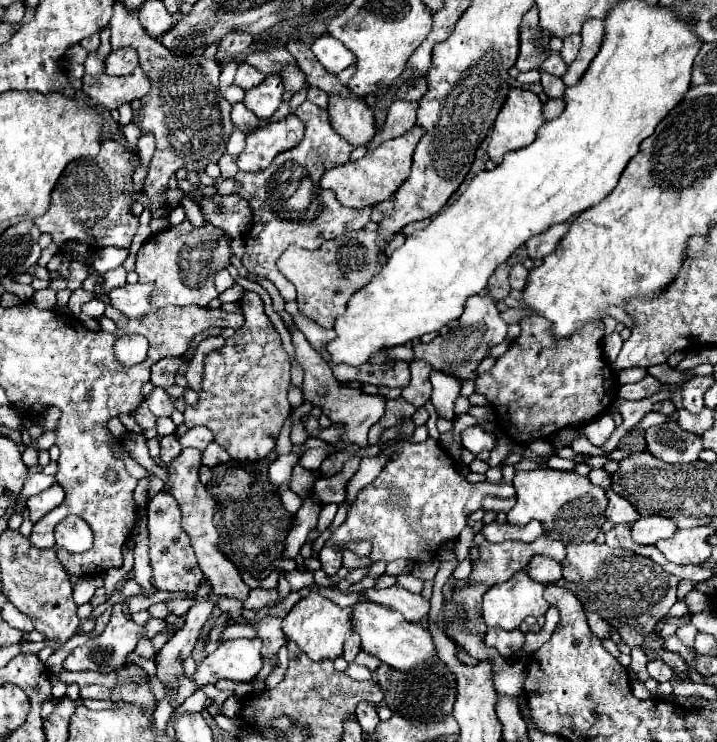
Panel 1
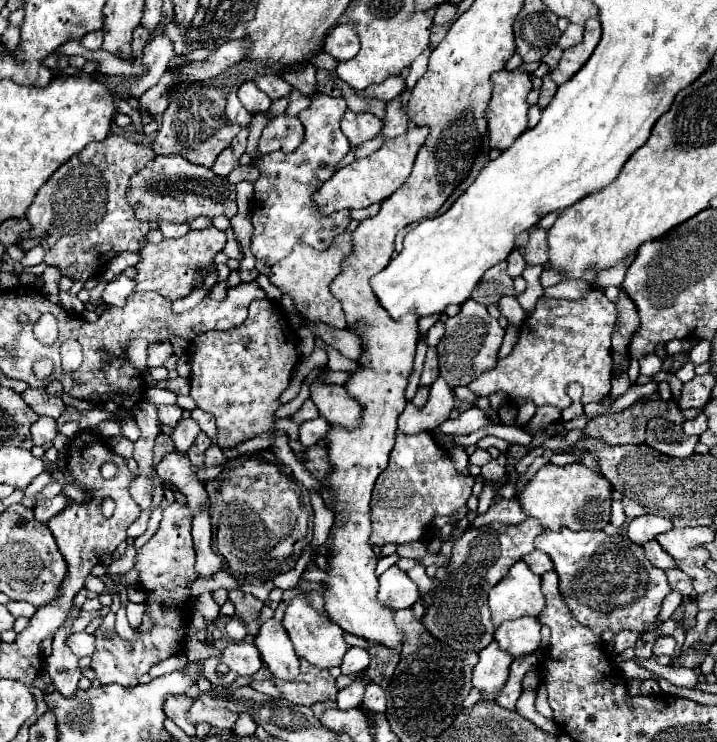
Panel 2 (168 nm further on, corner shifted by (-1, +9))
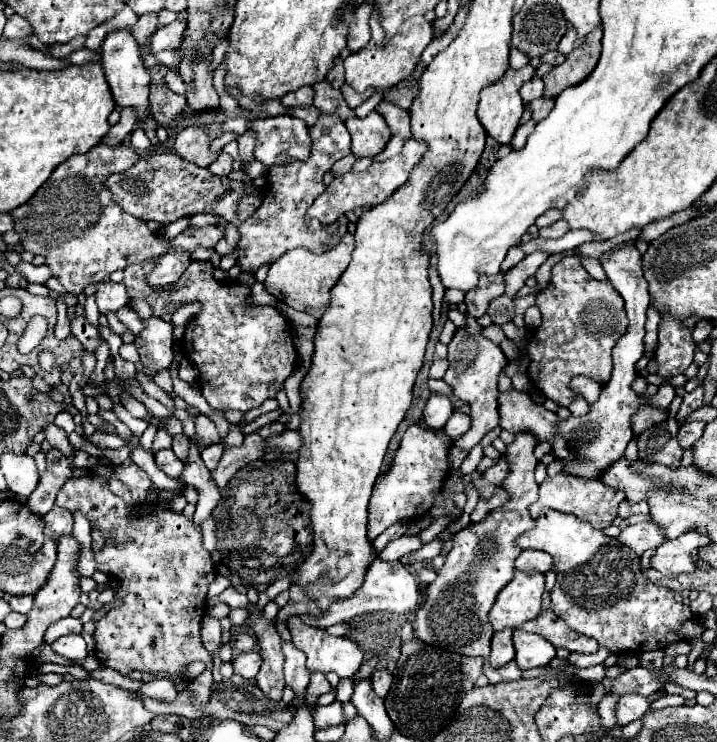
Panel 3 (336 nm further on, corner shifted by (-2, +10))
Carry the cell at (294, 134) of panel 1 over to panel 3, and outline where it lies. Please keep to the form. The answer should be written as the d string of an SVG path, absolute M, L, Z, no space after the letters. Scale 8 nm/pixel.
M291 116L263 118L249 122L247 128L253 128L257 134L255 158L267 166L309 158L311 136L303 120Z

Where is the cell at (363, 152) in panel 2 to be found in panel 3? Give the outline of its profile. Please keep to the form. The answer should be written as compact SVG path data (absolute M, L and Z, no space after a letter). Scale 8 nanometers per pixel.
M347 154L345 158L341 158L341 160L331 168L331 172L335 172L335 174L345 174L345 172L349 172L349 170L353 168L355 160L357 160L355 154Z

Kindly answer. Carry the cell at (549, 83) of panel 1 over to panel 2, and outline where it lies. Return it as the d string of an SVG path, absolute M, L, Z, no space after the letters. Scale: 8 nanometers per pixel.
M544 75L542 79L544 79L544 83L542 83L542 89L540 89L540 99L538 99L538 107L540 109L544 109L550 103L550 99L554 97L554 93L558 89L558 85L548 75Z

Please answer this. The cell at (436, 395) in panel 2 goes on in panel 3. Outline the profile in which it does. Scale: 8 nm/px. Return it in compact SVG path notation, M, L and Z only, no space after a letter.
M433 394L423 408L423 418L427 426L433 430L443 428L443 424L451 418L451 414L453 414L453 404L449 396L443 396L443 394Z

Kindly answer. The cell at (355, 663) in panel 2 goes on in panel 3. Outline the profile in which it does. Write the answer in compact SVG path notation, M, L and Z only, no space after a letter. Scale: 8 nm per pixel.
M341 678L337 684L337 700L339 702L349 702L353 694L353 680L351 678Z

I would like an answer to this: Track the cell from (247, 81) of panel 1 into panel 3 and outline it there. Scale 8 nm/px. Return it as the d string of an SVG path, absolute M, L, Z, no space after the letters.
M303 86L297 92L287 92L281 98L281 104L285 108L293 108L293 106L309 106L313 102L313 88L311 86Z

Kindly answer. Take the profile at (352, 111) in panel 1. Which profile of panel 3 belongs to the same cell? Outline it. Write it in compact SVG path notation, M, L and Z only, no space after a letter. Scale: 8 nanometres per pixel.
M371 112L367 118L347 118L345 126L351 134L351 152L355 156L377 156L387 140L391 138L391 132L383 120L381 114Z

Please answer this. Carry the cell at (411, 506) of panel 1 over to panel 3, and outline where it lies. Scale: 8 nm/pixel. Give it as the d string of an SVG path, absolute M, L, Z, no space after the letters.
M417 424L405 430L397 450L393 452L389 468L377 478L373 486L373 494L369 500L369 526L367 526L369 540L375 540L381 532L385 532L393 524L415 522L429 512L429 508L435 502L435 496L441 492L443 482L449 474L449 462L447 462L449 446L451 442L447 438L435 436L431 430L423 430Z

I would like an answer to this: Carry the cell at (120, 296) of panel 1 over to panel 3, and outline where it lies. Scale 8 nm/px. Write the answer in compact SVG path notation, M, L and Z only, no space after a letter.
M115 282L97 284L95 298L97 298L97 306L99 306L101 314L107 314L111 310L119 310L129 302L127 288L123 282L121 284L115 284Z

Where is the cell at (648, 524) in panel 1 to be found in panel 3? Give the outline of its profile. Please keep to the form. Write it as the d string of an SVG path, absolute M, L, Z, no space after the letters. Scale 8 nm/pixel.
M651 520L651 522L639 522L633 526L627 526L625 530L621 530L619 540L641 556L645 550L657 548L659 544L663 544L667 538L661 532L659 524L655 520Z

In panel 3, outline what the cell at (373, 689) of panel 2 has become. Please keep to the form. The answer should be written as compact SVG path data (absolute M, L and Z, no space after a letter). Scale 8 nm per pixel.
M375 670L373 674L371 674L371 686L373 686L373 692L377 694L377 696L381 696L381 698L385 698L385 694L389 692L389 686L391 686L391 680L393 680L393 676L387 672L387 670Z

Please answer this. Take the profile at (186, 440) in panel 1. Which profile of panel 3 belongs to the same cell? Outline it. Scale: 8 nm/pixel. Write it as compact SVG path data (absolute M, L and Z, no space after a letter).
M185 434L175 436L175 438L173 438L173 452L175 452L179 458L187 458L189 442L191 442L191 438L189 438L189 436L185 436Z

